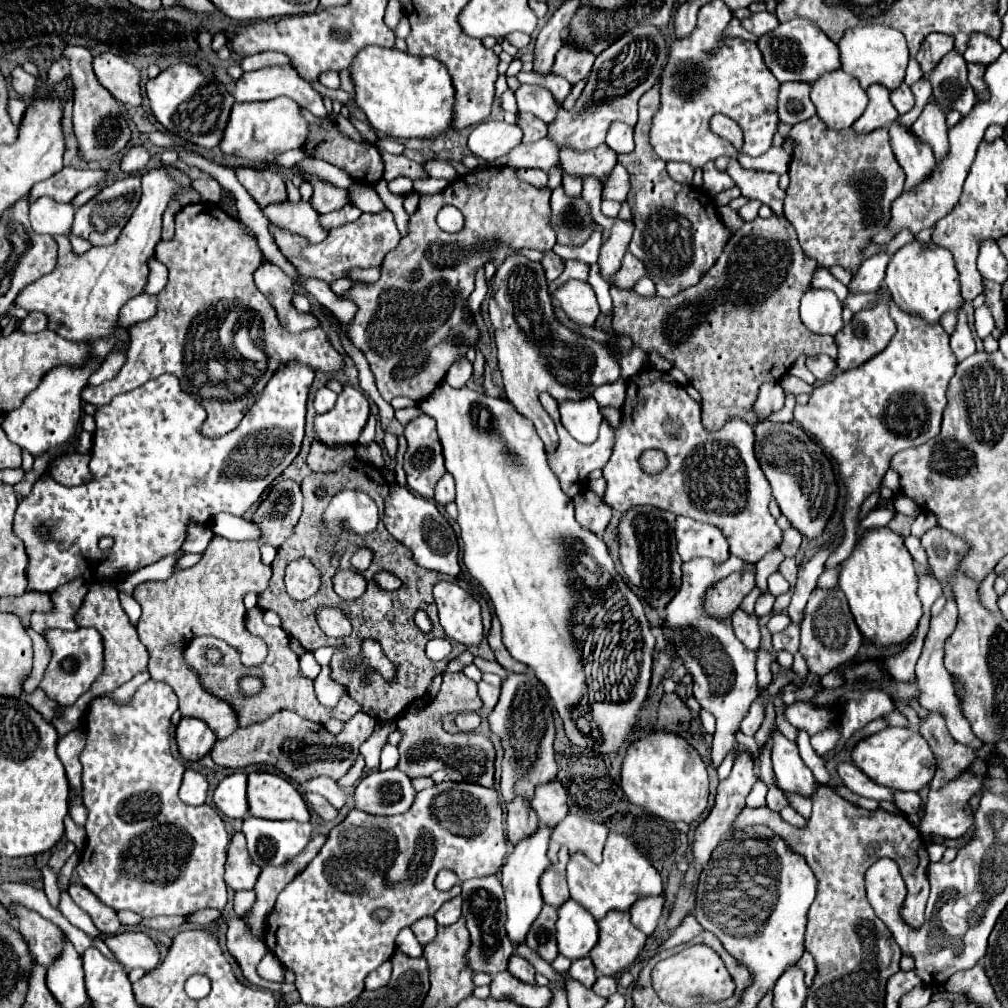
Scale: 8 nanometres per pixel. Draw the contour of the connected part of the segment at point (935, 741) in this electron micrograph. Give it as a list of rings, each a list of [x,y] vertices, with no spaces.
[[[929,711],[927,717],[921,719],[919,733],[921,737],[925,737],[925,741],[929,743],[929,747],[933,749],[939,761],[937,773],[929,783],[931,789],[939,789],[949,779],[955,779],[965,767],[971,765],[971,761],[977,761],[977,759],[985,761],[995,753],[995,745],[983,745],[979,749],[973,749],[957,743],[945,727],[945,717],[937,711]]]

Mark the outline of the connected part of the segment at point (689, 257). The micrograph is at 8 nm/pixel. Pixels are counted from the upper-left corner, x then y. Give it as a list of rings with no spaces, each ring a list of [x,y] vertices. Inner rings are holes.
[[[659,85],[641,95],[639,123],[635,125],[635,149],[627,155],[619,155],[619,163],[623,163],[631,175],[627,203],[631,205],[635,233],[629,243],[629,253],[645,263],[647,275],[655,283],[655,295],[673,297],[701,281],[701,275],[705,275],[723,253],[731,233],[719,219],[715,201],[705,191],[693,191],[693,187],[673,181],[665,171],[665,161],[657,159],[657,153],[649,143],[649,127],[657,107]]]

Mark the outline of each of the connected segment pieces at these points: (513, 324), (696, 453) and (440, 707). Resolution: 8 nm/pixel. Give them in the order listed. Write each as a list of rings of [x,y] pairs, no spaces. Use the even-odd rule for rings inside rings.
[[[511,255],[497,267],[489,285],[489,319],[495,329],[497,361],[503,373],[507,399],[521,415],[533,421],[547,453],[553,453],[559,443],[555,423],[541,407],[537,395],[547,391],[557,403],[591,397],[601,383],[613,383],[621,377],[617,353],[603,343],[575,335],[555,319],[541,263],[529,261],[523,255]]]
[[[653,367],[627,379],[627,397],[621,409],[621,425],[613,429],[613,455],[603,469],[607,483],[603,499],[613,511],[625,513],[629,507],[653,505],[717,525],[727,537],[731,553],[753,565],[781,545],[783,533],[767,509],[771,487],[755,459],[755,435],[749,423],[731,419],[717,433],[705,431],[701,425],[701,405],[669,373]],[[647,449],[663,451],[667,467],[655,475],[637,475],[637,457]]]
[[[451,673],[443,675],[443,685],[439,689],[439,695],[433,697],[433,701],[421,709],[419,713],[405,713],[397,721],[397,729],[403,731],[403,741],[399,745],[399,765],[405,775],[411,779],[415,777],[429,777],[437,769],[449,769],[451,781],[465,781],[465,783],[477,783],[483,787],[493,787],[495,783],[495,747],[493,741],[485,735],[477,733],[459,733],[451,735],[445,733],[441,727],[441,719],[449,713],[467,713],[467,711],[479,711],[483,707],[481,697],[477,695],[477,683],[463,673]]]

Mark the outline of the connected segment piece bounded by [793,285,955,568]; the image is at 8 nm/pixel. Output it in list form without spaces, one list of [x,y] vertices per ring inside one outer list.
[[[881,285],[873,293],[848,295],[842,306],[856,314],[862,309],[871,309],[873,305],[877,305],[881,293],[887,293],[891,317],[897,323],[897,335],[891,339],[887,349],[881,351],[879,355],[875,355],[873,359],[869,359],[865,365],[861,365],[857,369],[851,369],[851,371],[843,371],[835,379],[827,381],[825,385],[815,387],[813,393],[811,393],[809,403],[807,405],[796,405],[795,411],[793,411],[795,421],[799,423],[799,427],[821,445],[825,455],[831,457],[831,461],[837,467],[839,477],[845,481],[845,487],[847,487],[847,507],[845,507],[845,517],[843,517],[844,539],[836,551],[827,559],[825,568],[837,566],[853,551],[857,542],[855,530],[859,523],[861,503],[881,487],[881,481],[883,481],[883,477],[889,469],[891,457],[897,451],[923,445],[929,439],[939,435],[943,409],[947,405],[945,391],[947,391],[949,379],[955,373],[955,355],[949,347],[949,335],[945,333],[945,329],[939,323],[925,323],[923,319],[917,319],[917,315],[905,315],[905,311],[901,311],[891,301],[889,291],[887,291],[885,285]]]

